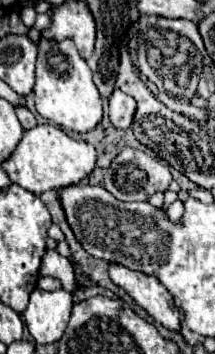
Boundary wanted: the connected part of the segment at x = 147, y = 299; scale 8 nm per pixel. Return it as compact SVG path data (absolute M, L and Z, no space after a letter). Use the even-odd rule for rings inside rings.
M109 264L111 280L121 286L143 310L169 330L179 330L181 314L169 296L169 290L155 278L143 272L133 272L119 264Z

